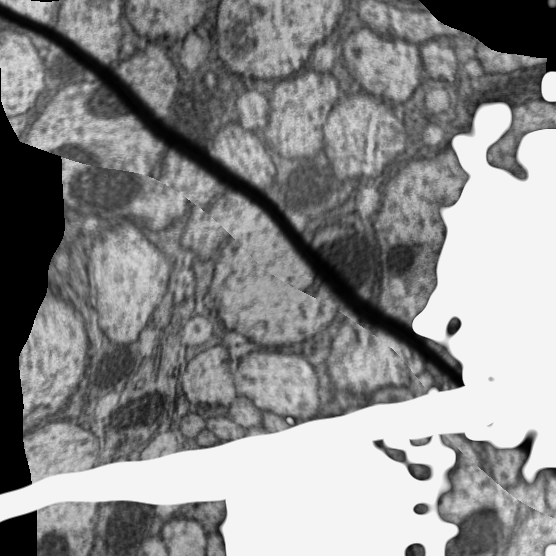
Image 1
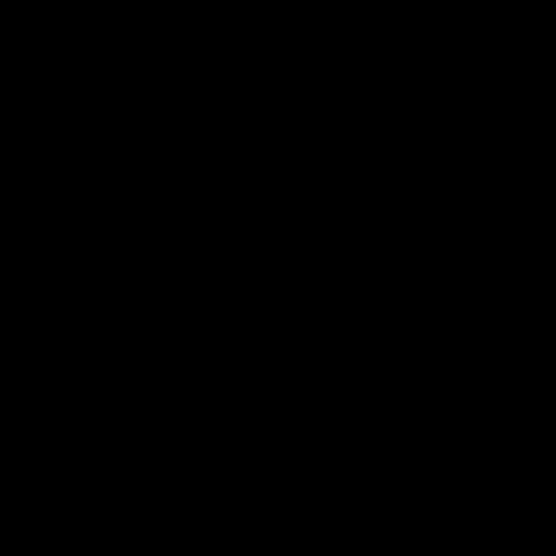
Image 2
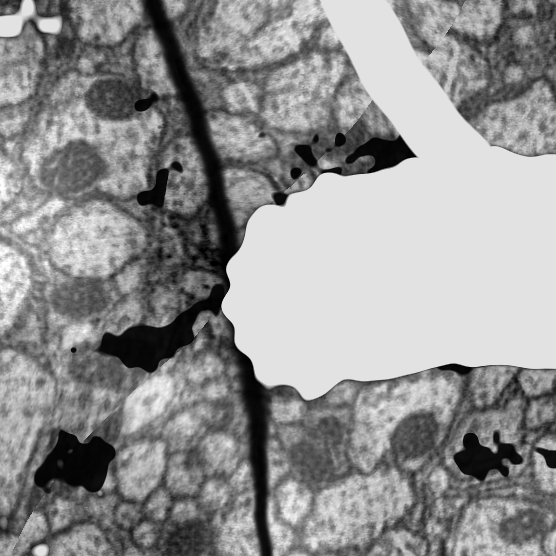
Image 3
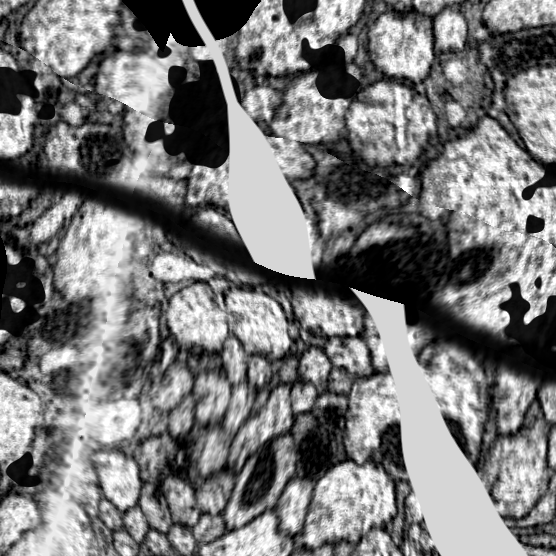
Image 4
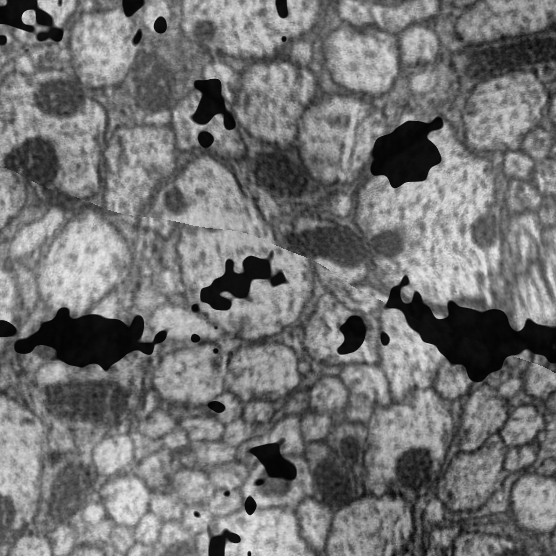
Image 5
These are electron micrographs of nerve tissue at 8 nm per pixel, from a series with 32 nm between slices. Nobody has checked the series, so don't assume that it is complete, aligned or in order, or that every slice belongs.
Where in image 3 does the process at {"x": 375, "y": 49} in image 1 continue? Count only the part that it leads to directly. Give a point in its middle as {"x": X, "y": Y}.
{"x": 470, "y": 8}

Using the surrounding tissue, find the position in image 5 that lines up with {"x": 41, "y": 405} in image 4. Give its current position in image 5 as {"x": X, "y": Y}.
{"x": 43, "y": 429}

